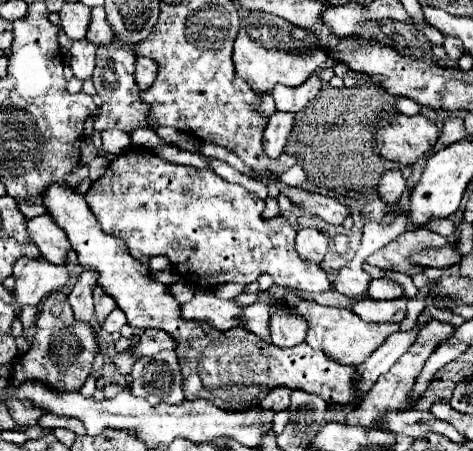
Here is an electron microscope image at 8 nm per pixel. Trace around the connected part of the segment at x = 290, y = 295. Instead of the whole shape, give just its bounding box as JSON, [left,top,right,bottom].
[284,290,398,366]

